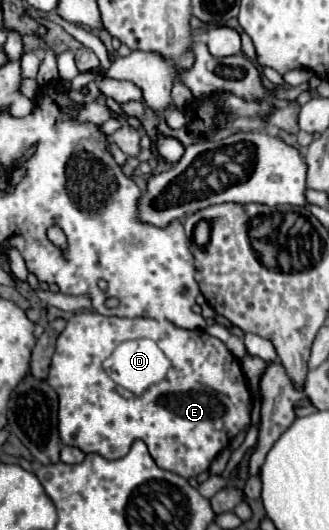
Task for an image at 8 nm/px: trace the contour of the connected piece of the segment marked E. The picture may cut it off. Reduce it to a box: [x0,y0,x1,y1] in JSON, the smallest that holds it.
[48,312,252,478]

